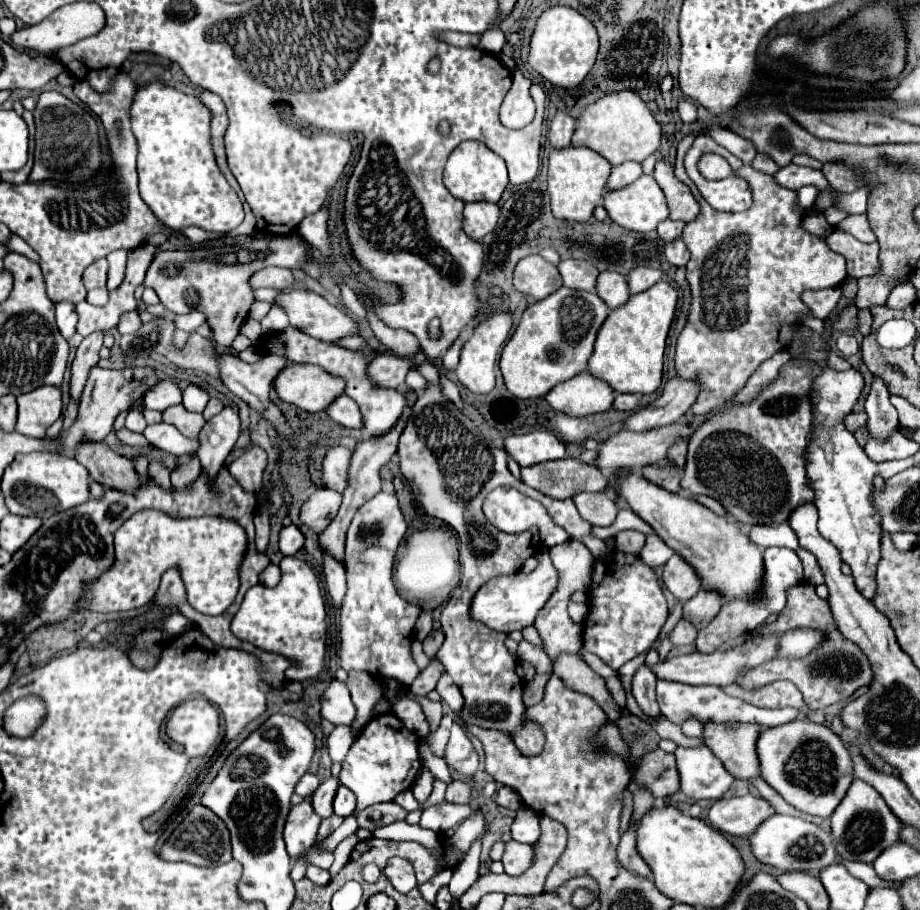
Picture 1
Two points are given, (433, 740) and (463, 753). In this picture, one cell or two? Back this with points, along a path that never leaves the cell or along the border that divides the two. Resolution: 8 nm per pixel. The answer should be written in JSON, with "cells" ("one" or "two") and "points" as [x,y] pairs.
{"cells":"two","points":[[442,756],[444,756],[445,754],[445,749],[450,739],[452,724],[454,722]]}

